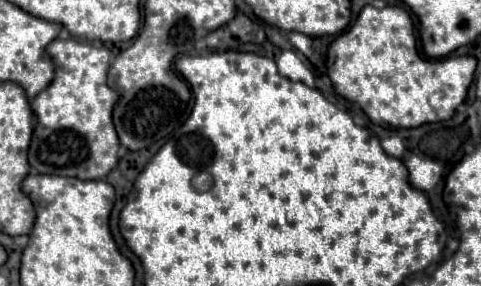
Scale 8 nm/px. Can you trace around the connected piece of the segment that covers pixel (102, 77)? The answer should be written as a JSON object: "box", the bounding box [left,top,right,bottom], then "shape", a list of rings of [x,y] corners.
{"box":[29,39,119,179],"shape":[[[55,39],[49,43],[47,53],[53,57],[57,69],[53,83],[31,101],[31,107],[37,115],[37,127],[29,147],[29,163],[39,173],[47,175],[103,179],[119,161],[119,141],[117,131],[113,129],[113,105],[117,103],[117,93],[107,85],[111,51],[105,45],[93,45],[79,39]]]}

